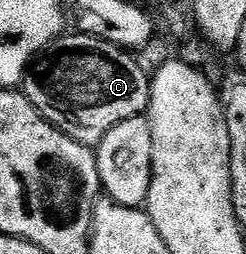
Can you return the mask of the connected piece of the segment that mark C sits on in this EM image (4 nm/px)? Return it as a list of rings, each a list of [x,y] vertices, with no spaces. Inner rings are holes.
[[[65,33],[50,51],[25,74],[22,90],[47,123],[74,141],[95,148],[114,125],[147,112],[149,72],[144,72],[124,48],[93,35]]]

